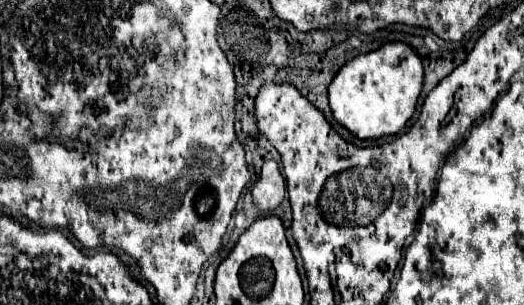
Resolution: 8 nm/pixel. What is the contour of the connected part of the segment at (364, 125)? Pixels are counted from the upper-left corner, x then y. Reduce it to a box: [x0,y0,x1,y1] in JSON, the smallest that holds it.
[329,43,423,139]

